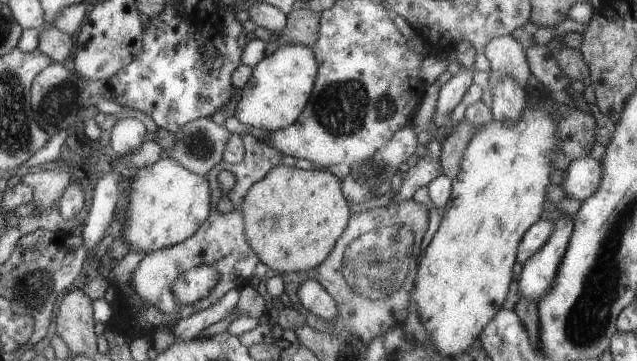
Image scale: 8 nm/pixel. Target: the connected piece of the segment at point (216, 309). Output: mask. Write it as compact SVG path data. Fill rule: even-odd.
M231 289L218 301L198 313L179 319L175 326L170 328L174 336L174 342L194 339L200 332L227 316L239 300L239 289Z

